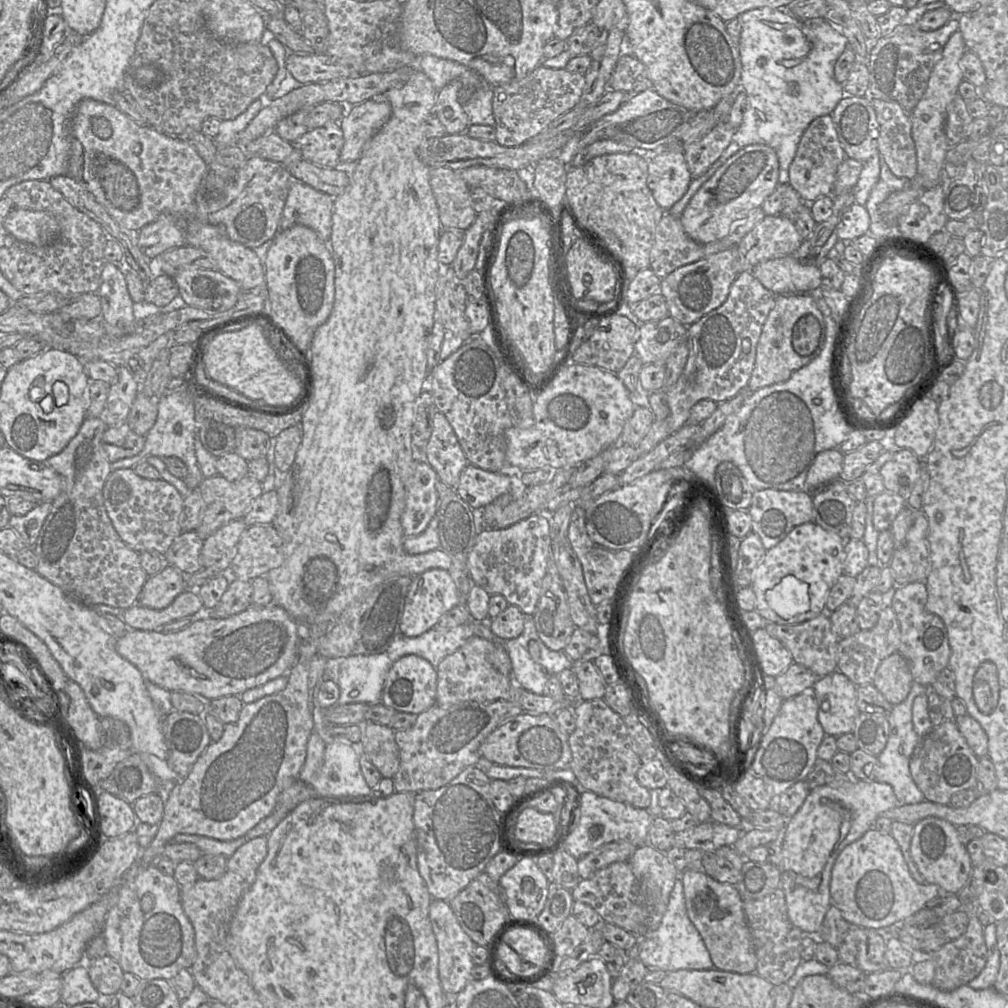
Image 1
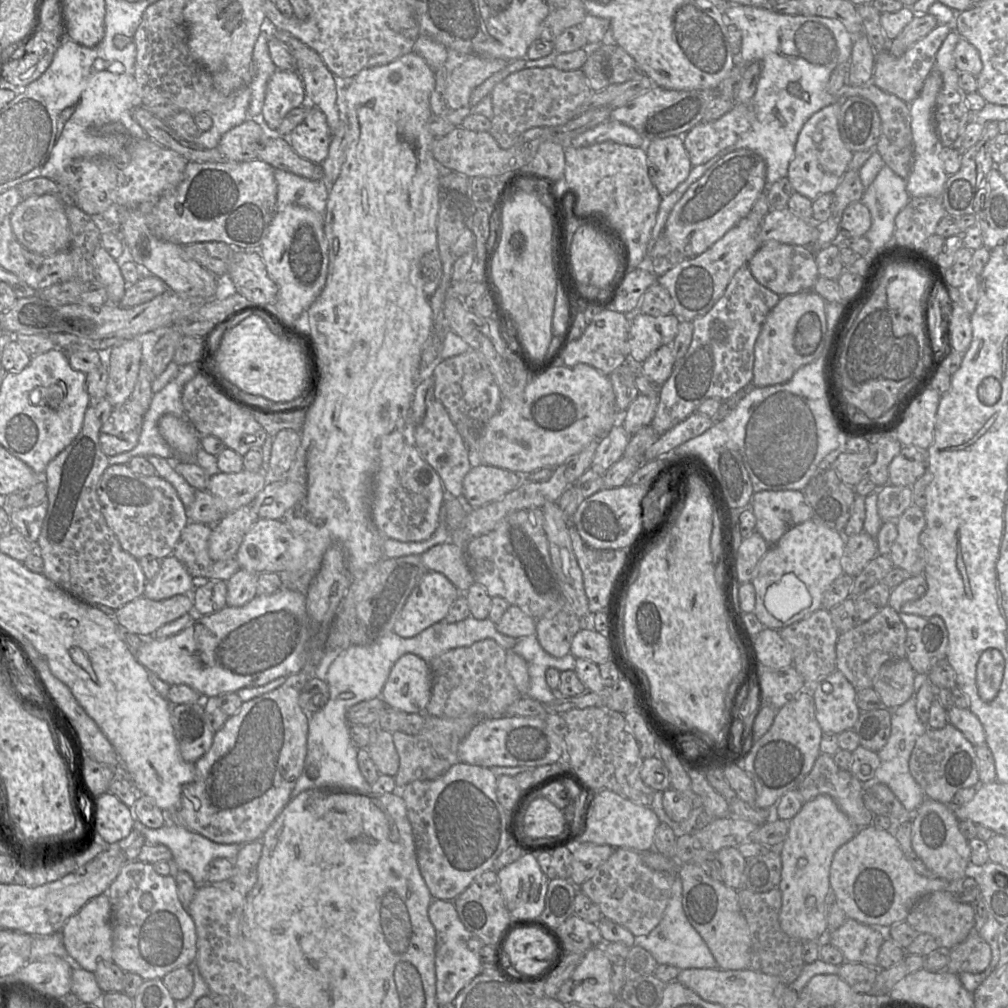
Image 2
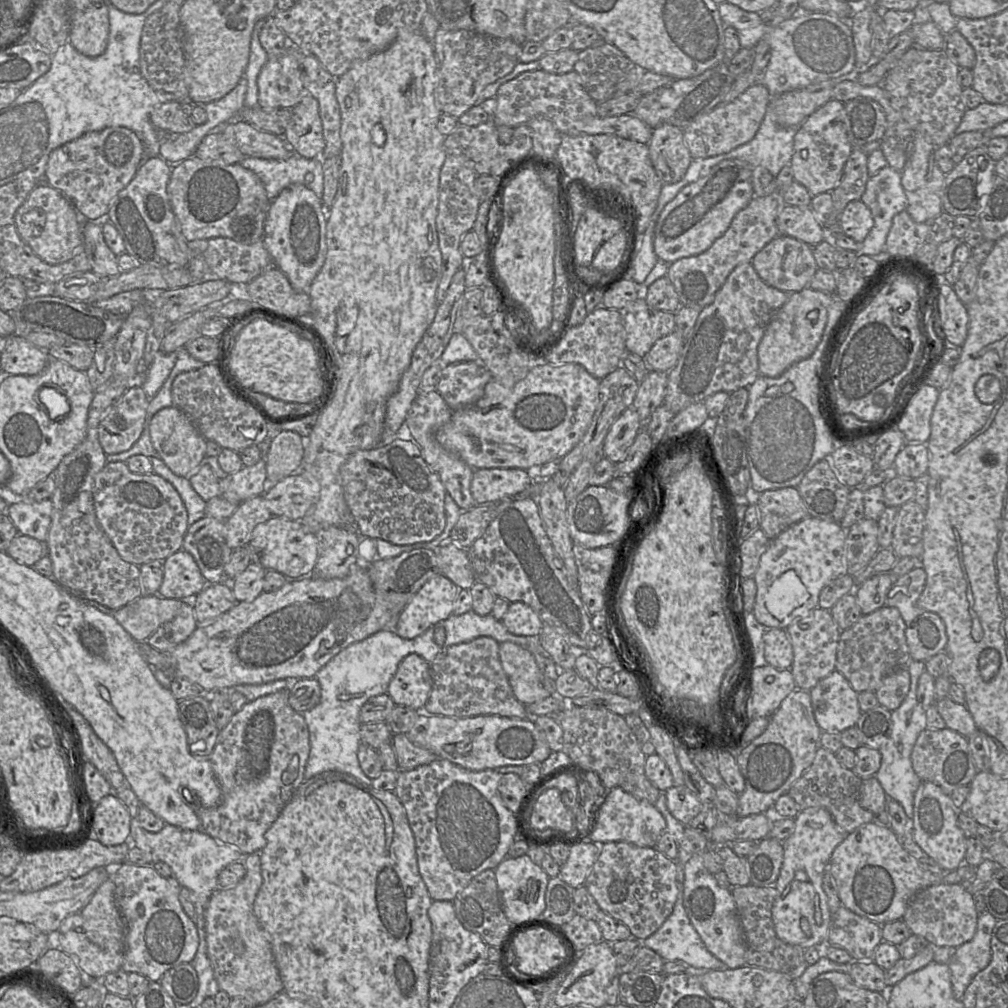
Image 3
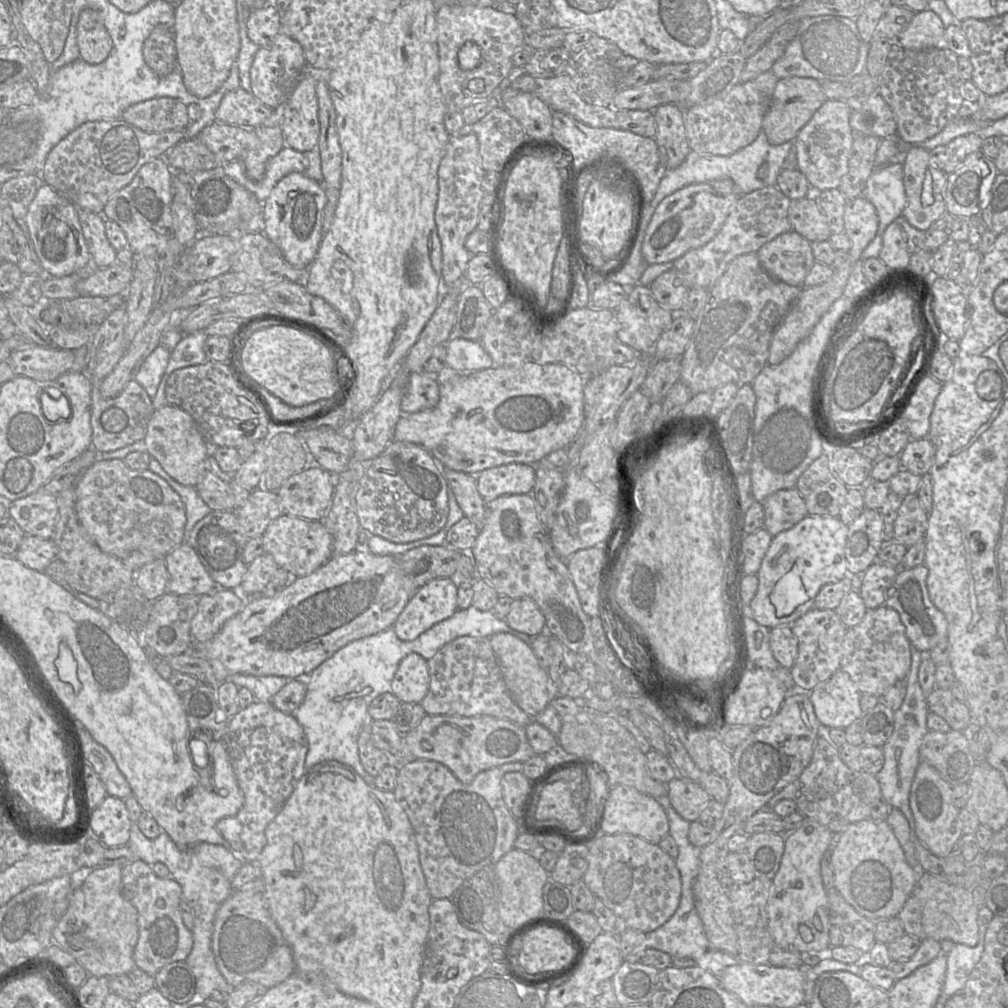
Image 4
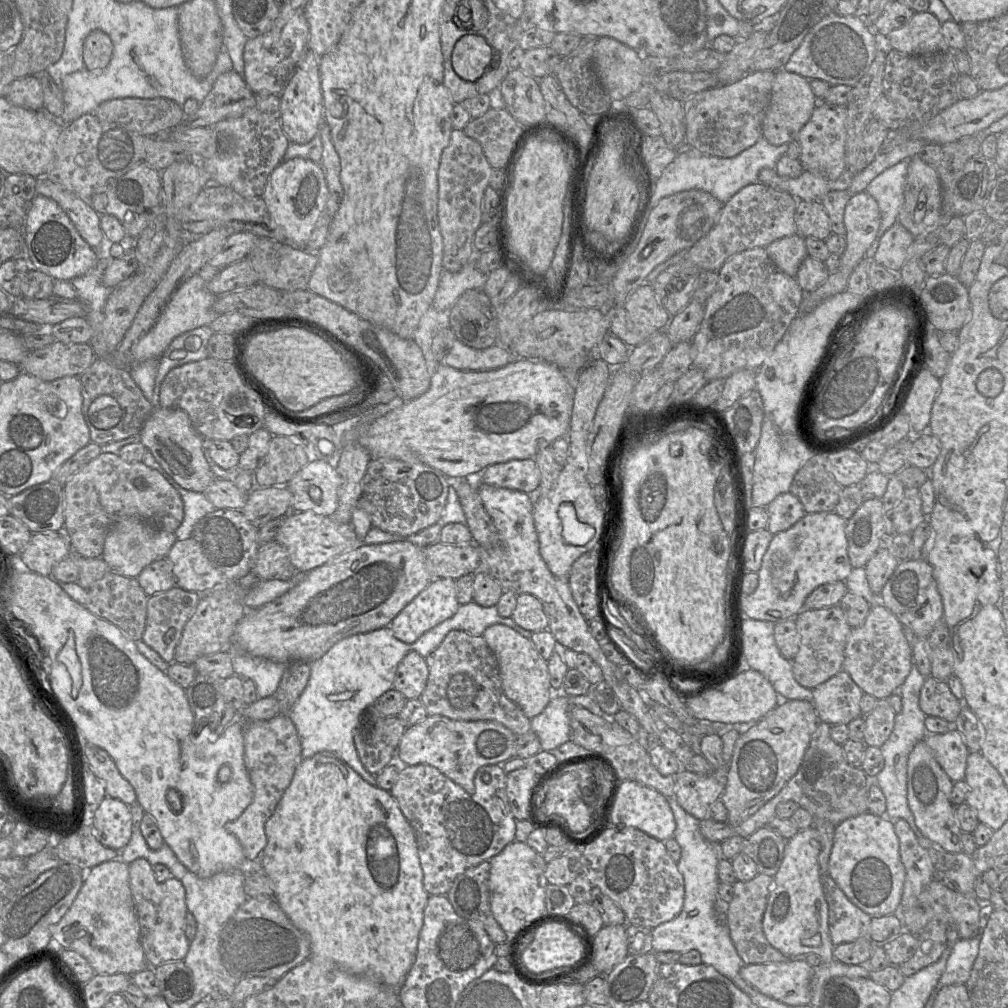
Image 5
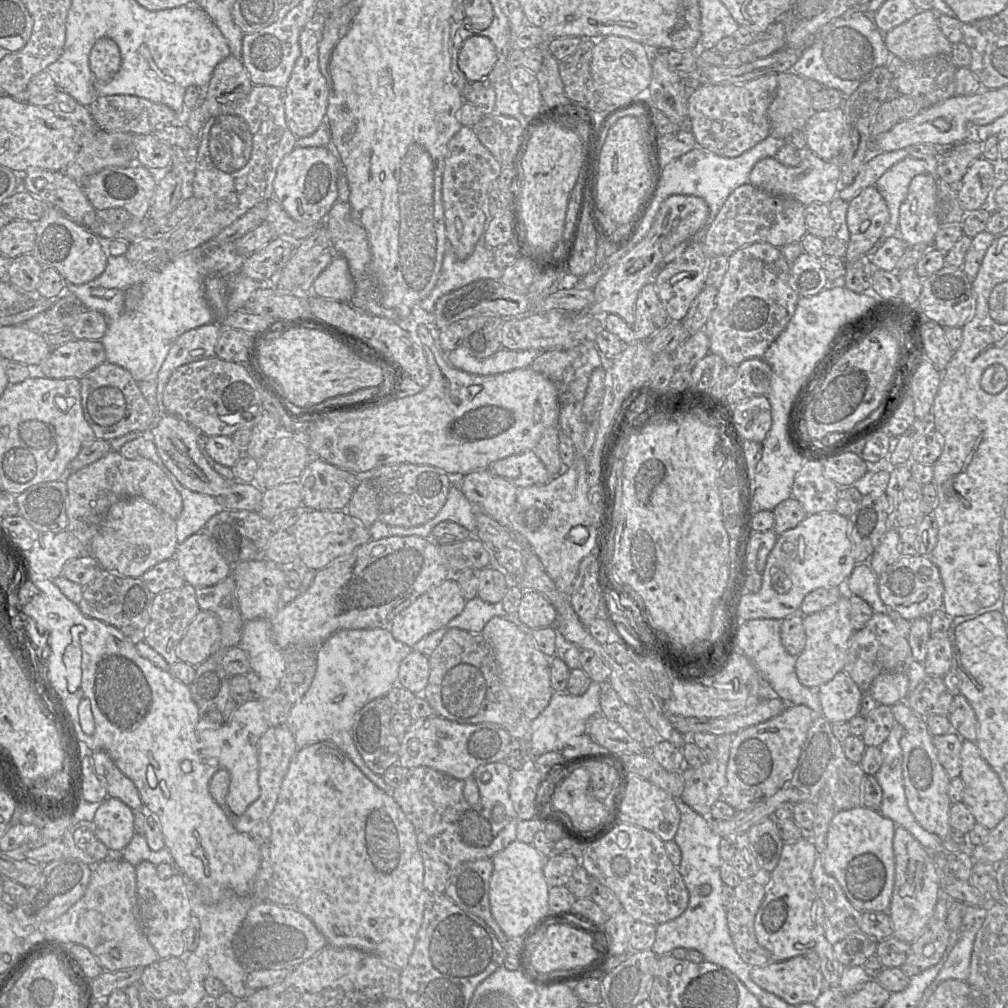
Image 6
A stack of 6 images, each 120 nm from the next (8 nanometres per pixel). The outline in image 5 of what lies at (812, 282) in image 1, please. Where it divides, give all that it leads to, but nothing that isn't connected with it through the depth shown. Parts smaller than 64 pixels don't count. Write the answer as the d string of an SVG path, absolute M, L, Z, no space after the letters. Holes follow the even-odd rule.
M799 233L775 240L765 249L774 264L791 277L796 277L801 263L808 256L805 238Z

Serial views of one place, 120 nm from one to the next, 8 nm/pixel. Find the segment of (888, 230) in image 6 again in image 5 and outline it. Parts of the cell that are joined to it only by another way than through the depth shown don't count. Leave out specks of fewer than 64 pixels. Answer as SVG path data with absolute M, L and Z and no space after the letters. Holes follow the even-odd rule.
M908 160L897 163L880 173L866 187L865 191L877 201L881 212L881 225L875 240L866 252L866 258L874 258L882 236L898 221L905 199L908 165Z

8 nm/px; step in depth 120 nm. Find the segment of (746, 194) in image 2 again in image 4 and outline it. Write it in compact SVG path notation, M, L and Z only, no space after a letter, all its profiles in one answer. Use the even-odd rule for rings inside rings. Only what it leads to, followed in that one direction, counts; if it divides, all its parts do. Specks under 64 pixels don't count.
M723 179L691 184L666 196L657 206L645 231L641 249L645 262L648 265L674 262L689 250L707 244L720 231L740 195L743 194L739 194L736 185L731 179Z

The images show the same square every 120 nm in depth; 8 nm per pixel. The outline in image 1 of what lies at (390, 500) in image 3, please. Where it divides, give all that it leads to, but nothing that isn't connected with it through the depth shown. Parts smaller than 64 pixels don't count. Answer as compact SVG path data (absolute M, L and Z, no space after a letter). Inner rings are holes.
M415 461L415 471L407 482L405 508L400 519L406 537L423 533L436 515L438 480L437 473L428 462Z

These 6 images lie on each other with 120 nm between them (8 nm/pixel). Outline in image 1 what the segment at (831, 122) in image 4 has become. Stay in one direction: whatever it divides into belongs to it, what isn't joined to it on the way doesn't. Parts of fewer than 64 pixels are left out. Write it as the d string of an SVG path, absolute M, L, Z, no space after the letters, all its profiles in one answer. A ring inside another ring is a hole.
M820 116L810 123L801 137L789 168L789 184L805 203L811 204L822 196L832 195L838 167L846 158L832 116Z

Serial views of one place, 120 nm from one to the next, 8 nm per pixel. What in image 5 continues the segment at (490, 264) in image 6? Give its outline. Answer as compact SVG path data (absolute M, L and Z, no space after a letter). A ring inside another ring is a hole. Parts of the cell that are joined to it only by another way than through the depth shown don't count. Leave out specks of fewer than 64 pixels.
M473 259L458 272L443 269L431 307L438 311L450 310L465 291L482 290L487 275L477 269Z

